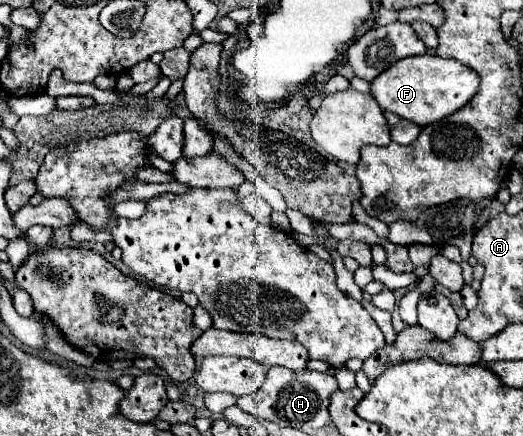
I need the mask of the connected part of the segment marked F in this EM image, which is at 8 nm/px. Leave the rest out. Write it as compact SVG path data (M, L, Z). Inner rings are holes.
M432 54L408 56L392 64L376 80L372 80L372 96L376 98L380 108L416 122L418 126L438 122L448 114L464 108L464 102L470 102L476 96L478 88L480 76L472 68L460 64L458 60L444 60Z

